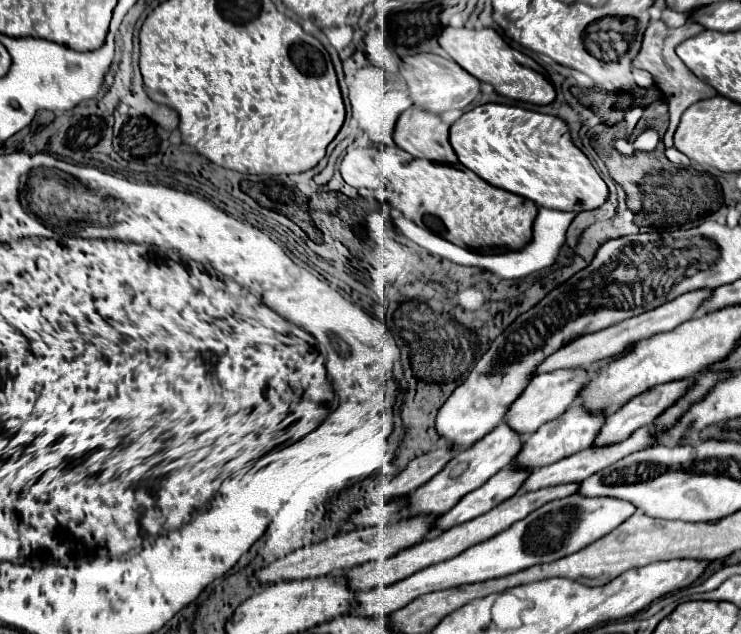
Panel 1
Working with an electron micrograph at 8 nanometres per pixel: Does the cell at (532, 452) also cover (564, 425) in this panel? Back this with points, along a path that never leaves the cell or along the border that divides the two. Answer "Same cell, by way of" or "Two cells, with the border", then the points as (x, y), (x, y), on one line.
Same cell, by way of (533, 454)

